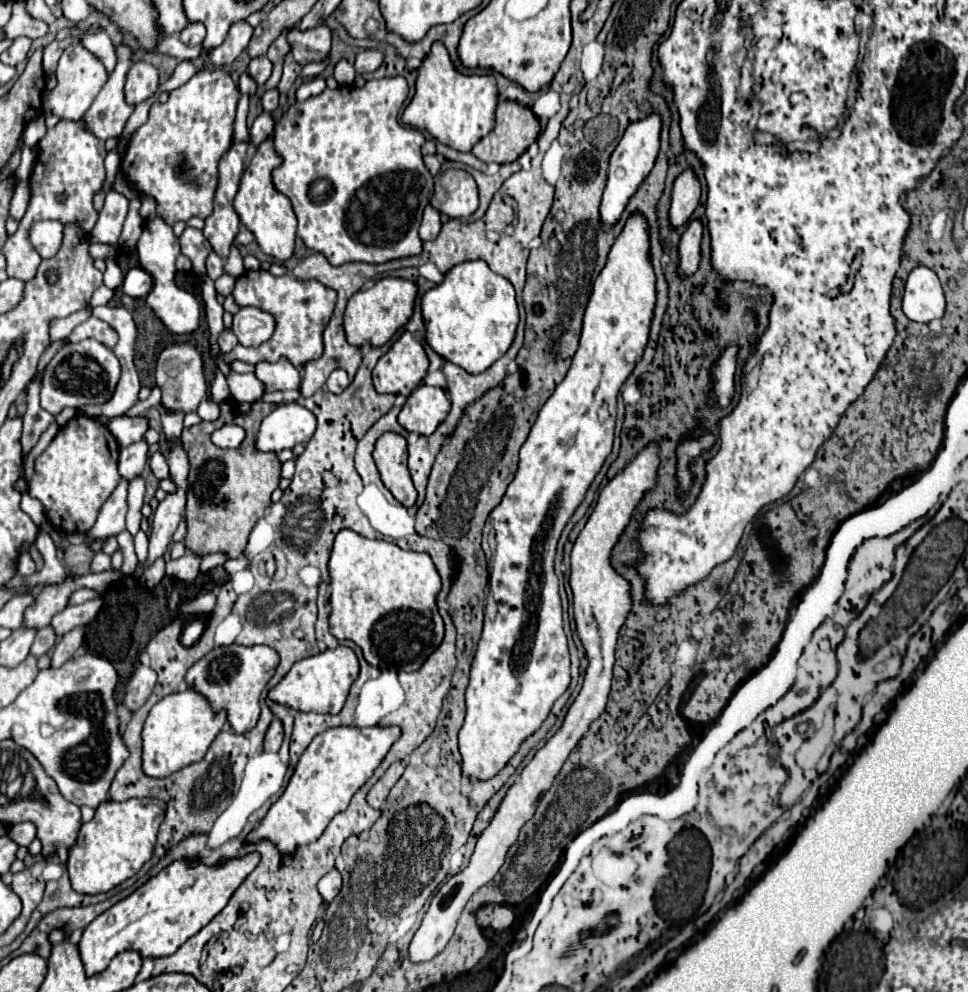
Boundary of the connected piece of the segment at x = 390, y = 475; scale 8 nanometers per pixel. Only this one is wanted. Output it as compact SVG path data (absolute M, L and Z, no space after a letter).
M396 432L382 434L374 444L372 456L382 476L382 482L392 492L392 496L406 508L414 506L416 488L412 484L412 478L406 466L408 462L406 438Z

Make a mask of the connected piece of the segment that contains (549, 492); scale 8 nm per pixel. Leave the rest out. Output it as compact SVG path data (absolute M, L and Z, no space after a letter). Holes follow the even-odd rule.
M634 214L628 218L622 234L616 238L610 254L608 254L608 262L604 266L604 270L600 272L600 276L594 282L592 288L592 296L588 300L588 308L584 312L584 324L582 324L582 336L580 336L580 348L572 360L572 366L566 374L566 378L556 386L554 394L544 402L544 406L538 412L538 418L528 434L528 440L522 444L520 448L520 462L518 462L518 470L514 480L508 484L506 494L502 498L502 502L490 512L486 526L484 526L484 540L482 540L482 550L486 554L486 562L488 562L488 598L486 598L486 608L484 608L484 632L482 638L478 642L478 650L472 662L472 672L470 672L470 684L466 690L466 720L464 726L460 730L460 754L462 754L462 772L468 778L492 778L498 770L504 768L504 764L514 756L514 752L520 748L520 744L534 734L542 722L546 720L546 716L552 710L552 704L556 702L556 698L560 698L566 688L570 686L570 656L568 656L568 646L566 646L566 634L562 630L562 602L560 602L560 594L558 594L558 578L554 574L554 554L556 554L556 544L560 538L560 532L564 530L566 522L570 520L570 516L574 514L574 510L580 506L580 502L586 496L588 486L592 484L594 476L600 472L604 460L608 458L608 454L612 452L612 440L614 440L614 424L616 424L616 396L624 384L624 380L628 378L628 374L632 372L634 364L642 358L642 352L646 348L648 342L648 332L650 332L650 322L654 316L654 304L656 304L656 276L650 264L650 244L648 244L648 226L646 220L640 214ZM628 350L636 352L636 360L628 362L624 358L624 354Z

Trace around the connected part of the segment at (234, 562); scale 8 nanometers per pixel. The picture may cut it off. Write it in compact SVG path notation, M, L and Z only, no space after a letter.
M240 557L237 559L228 559L224 564L223 567L228 572L230 576L233 576L239 571L246 569L249 565L249 560L245 557Z

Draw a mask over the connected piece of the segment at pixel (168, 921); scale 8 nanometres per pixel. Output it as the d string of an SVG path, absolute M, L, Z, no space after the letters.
M252 852L244 858L234 858L214 868L188 860L180 860L164 868L128 898L120 900L86 926L78 942L80 960L86 974L94 976L102 972L116 954L126 950L134 950L142 958L162 958L174 954L228 904L230 896L258 866L258 862L260 856Z

